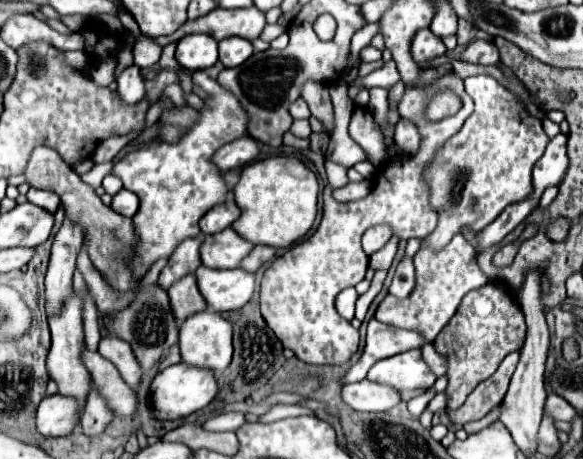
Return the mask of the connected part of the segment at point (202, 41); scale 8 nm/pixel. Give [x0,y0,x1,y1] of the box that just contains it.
[176,34,218,70]

